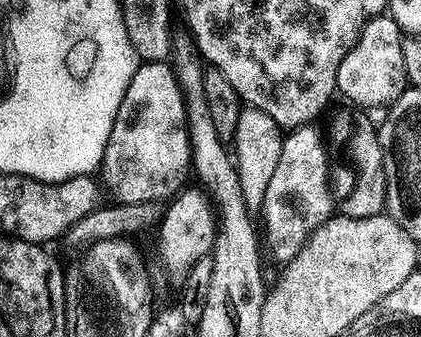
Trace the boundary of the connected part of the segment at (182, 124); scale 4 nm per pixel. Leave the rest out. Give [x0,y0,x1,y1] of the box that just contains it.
[102,62,193,204]

